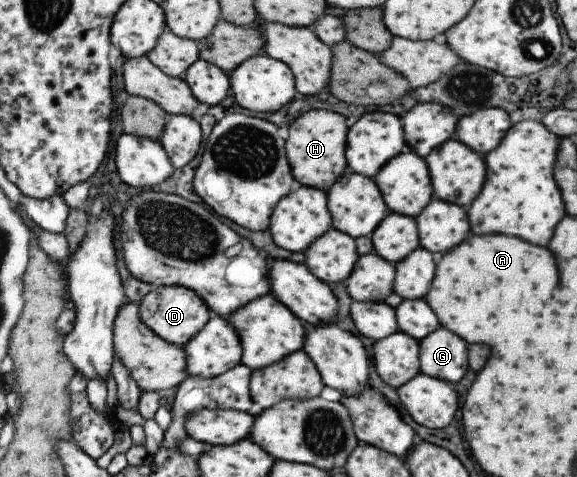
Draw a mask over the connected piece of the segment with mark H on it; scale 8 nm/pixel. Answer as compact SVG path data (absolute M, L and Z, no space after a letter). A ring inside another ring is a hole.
M327 109L308 110L290 124L286 129L288 132L286 153L294 177L302 186L317 187L327 192L349 171L347 158L349 129L345 115Z

